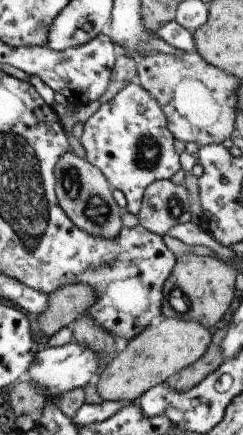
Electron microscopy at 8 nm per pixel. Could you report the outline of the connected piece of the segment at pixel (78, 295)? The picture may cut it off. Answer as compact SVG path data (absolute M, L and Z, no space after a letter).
M74 283L64 285L61 289L56 289L53 293L48 294L48 311L45 311L38 317L38 327L42 329L44 335L54 335L62 328L70 327L82 314L85 314L94 303L96 303L96 291L84 283Z

